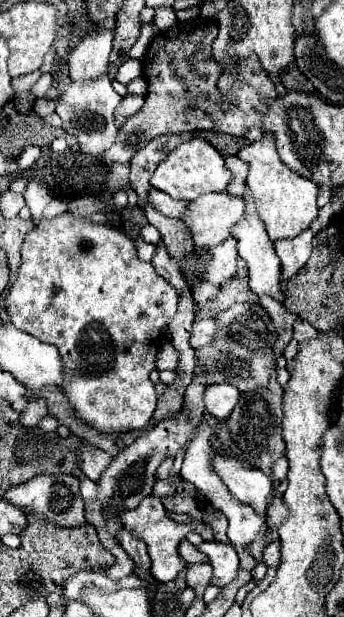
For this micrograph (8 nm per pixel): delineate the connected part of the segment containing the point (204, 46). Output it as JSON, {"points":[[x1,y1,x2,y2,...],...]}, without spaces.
{"points":[[203,16,189,22,177,22,173,28,153,36,143,58,143,76,147,80,145,104,119,128,117,142,103,156,105,164,129,162,129,158,133,158,145,142,161,134,211,130,247,138,251,142,263,136,261,118,267,112,265,102,277,98,275,84,267,78,259,58,249,56,237,68,235,84,227,92,221,92,217,88,217,80,223,74,223,68,211,52,215,38,217,22]]}

